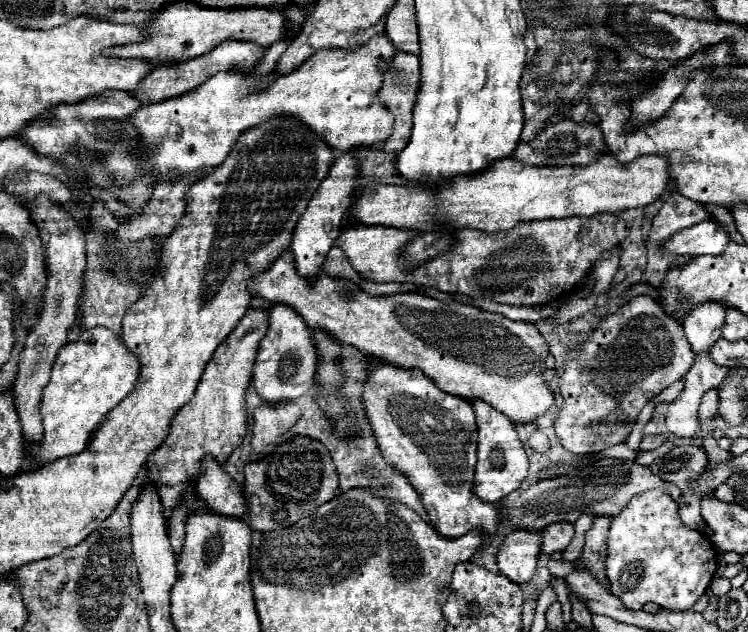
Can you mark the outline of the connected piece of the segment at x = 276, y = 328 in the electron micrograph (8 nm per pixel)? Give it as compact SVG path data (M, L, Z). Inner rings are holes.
M275 304L269 308L269 328L263 340L259 342L255 368L253 368L253 386L261 398L267 402L295 400L309 392L315 382L317 370L317 352L311 338L311 332L305 320L289 306Z

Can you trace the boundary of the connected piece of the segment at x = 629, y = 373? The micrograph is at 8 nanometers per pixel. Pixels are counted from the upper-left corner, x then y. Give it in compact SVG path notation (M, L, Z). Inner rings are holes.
M651 296L633 298L621 310L601 320L601 324L579 348L567 352L565 372L559 380L559 394L563 396L563 406L553 424L557 440L567 452L581 456L595 454L625 442L637 422L641 408L663 388L685 376L685 372L693 366L693 360L695 354L689 348L681 324L667 316Z

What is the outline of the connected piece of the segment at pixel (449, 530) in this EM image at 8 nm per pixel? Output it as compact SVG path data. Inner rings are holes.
M373 362L373 372L363 388L363 406L369 414L375 438L379 442L383 458L401 470L409 482L417 488L425 510L441 536L459 538L469 530L481 528L487 536L493 536L501 526L499 508L495 504L485 504L473 496L473 474L475 474L475 452L477 452L477 422L471 402L451 396L439 390L433 380L425 378L421 370L403 370L383 362Z

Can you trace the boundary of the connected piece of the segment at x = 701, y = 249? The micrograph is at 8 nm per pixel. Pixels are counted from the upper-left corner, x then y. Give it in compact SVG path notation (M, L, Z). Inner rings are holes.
M711 220L699 222L691 228L677 232L671 240L667 240L661 250L675 256L705 256L705 254L721 254L729 244L729 234Z

